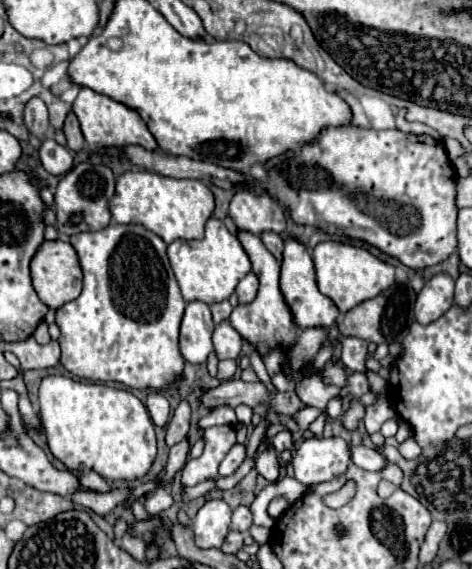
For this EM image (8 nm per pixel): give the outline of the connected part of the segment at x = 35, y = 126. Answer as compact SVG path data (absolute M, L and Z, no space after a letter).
M30 99L30 101L26 103L24 123L26 123L26 127L28 127L30 137L34 137L34 139L38 139L38 141L44 141L44 139L48 137L48 129L50 129L48 109L46 109L46 105L44 105L40 99Z

